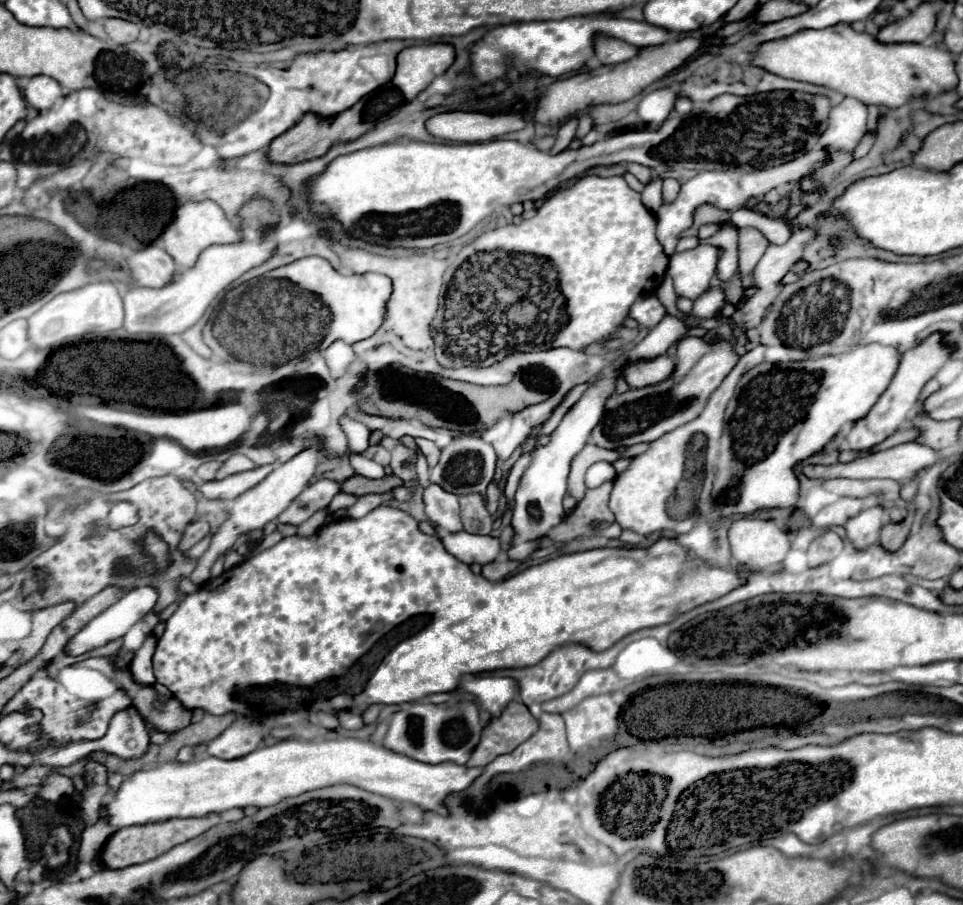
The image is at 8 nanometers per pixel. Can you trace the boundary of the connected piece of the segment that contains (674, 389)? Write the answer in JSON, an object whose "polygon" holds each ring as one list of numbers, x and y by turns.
{"polygon":[[684,337,676,345,676,371,664,383,612,395,606,403,602,421,590,435,590,441,604,449,620,449,644,441,656,441,660,435,696,419,696,415,700,415,704,409,708,395,724,381,736,363,738,355,730,343,720,339,708,345,700,337]]}

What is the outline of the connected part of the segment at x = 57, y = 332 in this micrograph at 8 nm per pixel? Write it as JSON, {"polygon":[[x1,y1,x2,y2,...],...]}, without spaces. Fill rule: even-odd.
{"polygon":[[90,283,80,289,60,293,58,297,48,301,38,313,34,313,28,319,28,339,36,349,62,347,72,337,120,329,122,321,124,321,124,305,118,287,114,283]]}

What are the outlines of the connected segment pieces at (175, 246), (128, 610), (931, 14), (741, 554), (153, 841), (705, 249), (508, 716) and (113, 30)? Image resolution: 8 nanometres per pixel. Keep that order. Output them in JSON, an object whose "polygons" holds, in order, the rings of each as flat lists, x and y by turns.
{"polygons":[[[186,201,178,205,174,221,166,227,166,231,156,239,156,243,164,243,168,247,168,253,176,259,178,265,182,267,194,267,198,261,198,255,216,243,238,243,242,239,240,229,226,219,224,211,214,203,214,201]],[[138,587,138,589,132,589,128,591,124,597,120,597,114,605,110,605,108,609,104,609,100,615,96,615,92,621,88,621,66,645,66,653,72,655,72,657,78,657,78,655,84,655,88,651,94,651,98,647,104,647,106,643,114,641,114,639,120,639,134,623,138,623,146,613,150,613,150,609,154,607,158,599,158,593,152,589,152,587]],[[922,3,914,13,880,29,880,43,924,43,936,27,936,3]],[[736,519,728,533,734,561,746,571,766,571,782,563,790,549,786,531,776,521]],[[206,815,204,819,172,819,172,823,152,823,152,827,126,827,124,831,110,835,110,839,102,849,102,863,108,869,122,869,122,867,150,861,170,851,172,847,194,839,194,835,208,831,212,825,218,825,220,821,222,821,220,815]],[[700,243,690,251,672,255,668,275,674,279,676,295,688,299,700,297,710,287,716,263,718,263,718,249,706,243]],[[522,701,510,703,508,711,504,711,500,719,492,719,490,725,482,731,482,739,466,765,486,767,498,755,512,753,536,731,538,731,538,719,532,717,528,707]],[[104,19,102,23,104,23,108,37,118,45,126,45,126,43,132,43,138,39,140,27,136,23,130,23,124,19]]]}

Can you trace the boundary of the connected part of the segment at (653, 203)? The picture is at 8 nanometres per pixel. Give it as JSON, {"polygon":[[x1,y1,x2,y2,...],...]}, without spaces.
{"polygon":[[652,169,652,179,646,185,646,189,642,191,642,203,650,209,650,211,658,211,660,203,662,203,662,177]]}

